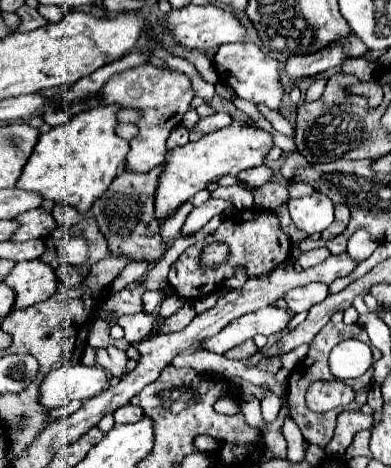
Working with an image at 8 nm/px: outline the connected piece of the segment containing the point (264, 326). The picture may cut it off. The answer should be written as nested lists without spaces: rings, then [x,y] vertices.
[[[266,306],[256,312],[244,314],[236,320],[232,320],[226,328],[222,328],[216,336],[204,338],[202,348],[214,354],[226,354],[230,348],[246,342],[248,338],[254,338],[256,334],[276,334],[282,328],[286,328],[290,316],[286,310],[276,308],[276,306]]]

